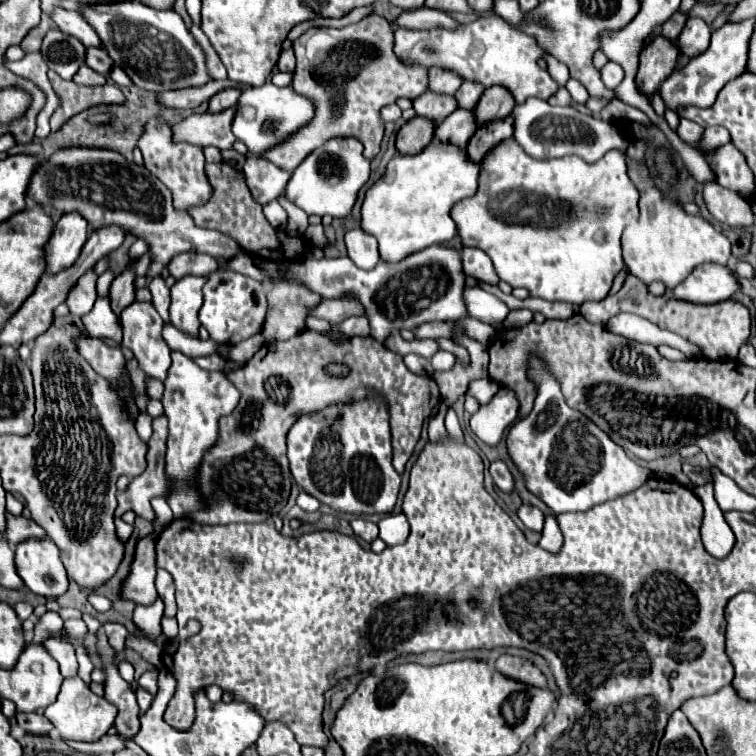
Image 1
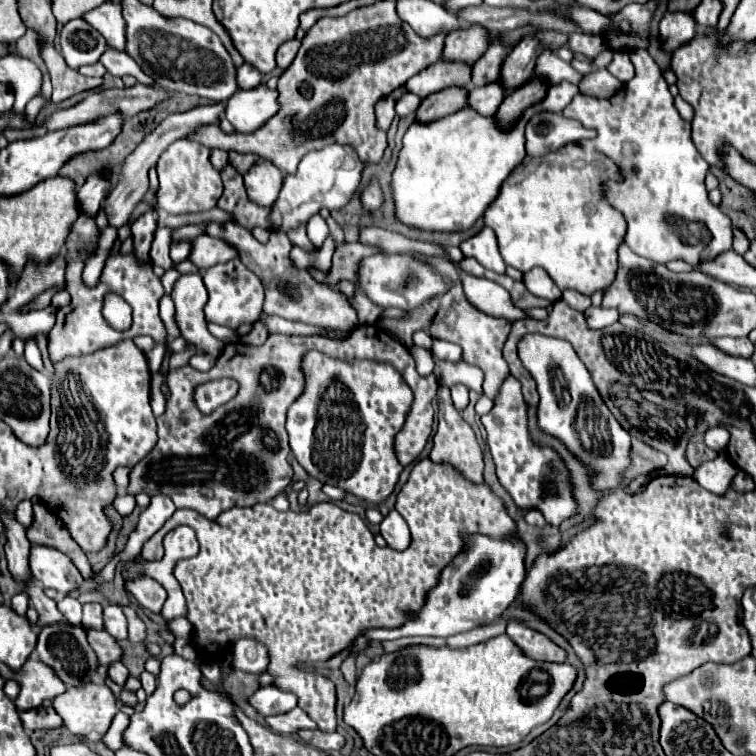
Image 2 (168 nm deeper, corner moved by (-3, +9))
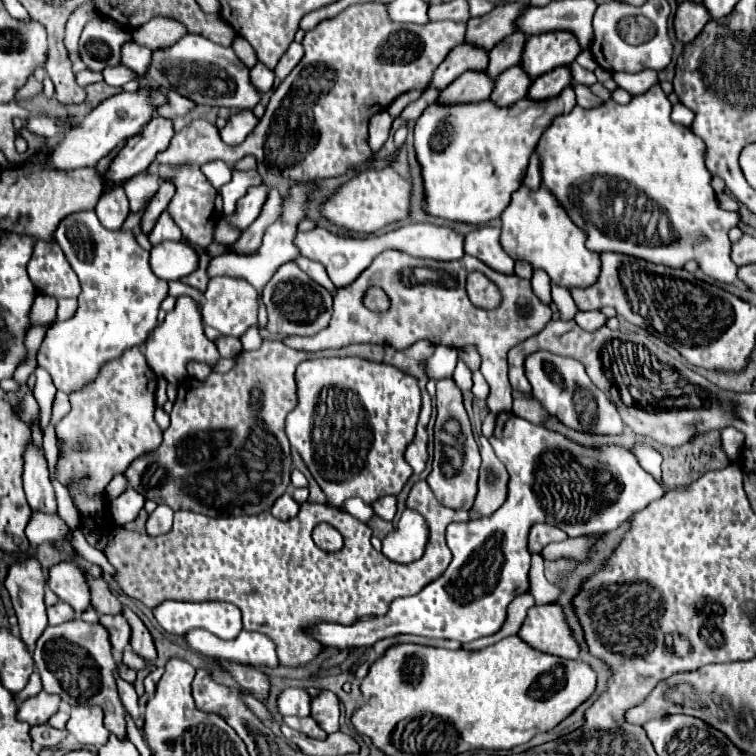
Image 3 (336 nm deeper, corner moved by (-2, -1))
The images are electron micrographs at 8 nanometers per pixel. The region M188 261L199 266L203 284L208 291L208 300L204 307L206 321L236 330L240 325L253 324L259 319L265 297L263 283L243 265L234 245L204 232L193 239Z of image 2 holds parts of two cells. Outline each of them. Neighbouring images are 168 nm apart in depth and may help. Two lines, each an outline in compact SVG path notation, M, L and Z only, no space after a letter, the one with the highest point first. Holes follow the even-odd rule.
M204 232L193 239L188 261L199 266L203 272L212 265L227 263L235 258L239 258L239 251L234 245Z
M240 258L203 270L202 281L208 291L208 300L204 307L206 321L236 330L240 325L253 324L259 319L265 297L263 283L243 265Z

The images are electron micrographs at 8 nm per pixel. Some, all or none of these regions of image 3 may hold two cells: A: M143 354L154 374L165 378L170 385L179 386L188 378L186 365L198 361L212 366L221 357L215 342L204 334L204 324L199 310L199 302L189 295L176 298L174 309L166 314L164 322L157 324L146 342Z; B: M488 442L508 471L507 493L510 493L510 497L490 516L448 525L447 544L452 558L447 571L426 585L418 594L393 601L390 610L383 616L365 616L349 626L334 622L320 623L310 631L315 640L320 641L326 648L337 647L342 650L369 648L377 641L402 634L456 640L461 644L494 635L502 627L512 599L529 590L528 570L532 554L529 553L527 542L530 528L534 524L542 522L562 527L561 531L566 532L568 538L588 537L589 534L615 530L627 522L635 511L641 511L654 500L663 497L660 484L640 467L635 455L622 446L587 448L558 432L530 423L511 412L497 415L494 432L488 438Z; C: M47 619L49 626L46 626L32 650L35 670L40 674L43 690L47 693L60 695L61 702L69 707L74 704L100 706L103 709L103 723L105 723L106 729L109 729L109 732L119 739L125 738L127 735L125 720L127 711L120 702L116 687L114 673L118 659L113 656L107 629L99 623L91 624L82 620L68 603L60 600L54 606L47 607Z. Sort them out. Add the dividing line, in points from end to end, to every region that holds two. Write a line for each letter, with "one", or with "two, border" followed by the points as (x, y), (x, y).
A: one
B: one
C: two, border (77, 617), (59, 624), (49, 625)

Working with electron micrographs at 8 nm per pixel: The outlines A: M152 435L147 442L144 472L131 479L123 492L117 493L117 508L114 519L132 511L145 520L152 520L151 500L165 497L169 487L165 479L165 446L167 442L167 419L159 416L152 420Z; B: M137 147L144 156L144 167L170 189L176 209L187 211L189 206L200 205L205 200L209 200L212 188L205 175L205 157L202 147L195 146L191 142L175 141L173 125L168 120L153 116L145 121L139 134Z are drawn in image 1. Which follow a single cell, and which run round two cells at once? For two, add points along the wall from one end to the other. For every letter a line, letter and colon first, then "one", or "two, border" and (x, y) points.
A: one
B: one

